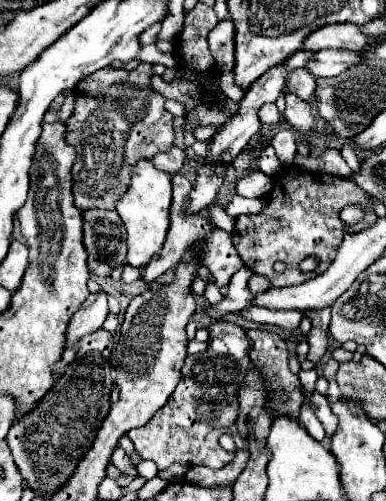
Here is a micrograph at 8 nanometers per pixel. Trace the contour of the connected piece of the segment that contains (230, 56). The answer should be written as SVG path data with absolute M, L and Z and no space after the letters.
M231 18L221 20L209 32L209 50L221 72L231 72L235 68L235 26Z

